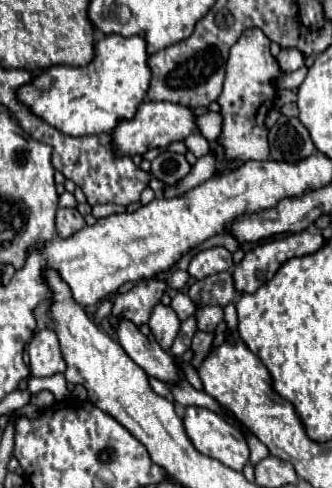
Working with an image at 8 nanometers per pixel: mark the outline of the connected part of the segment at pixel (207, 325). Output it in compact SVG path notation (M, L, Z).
M205 306L197 310L197 326L203 332L213 332L221 320L223 320L223 308Z

